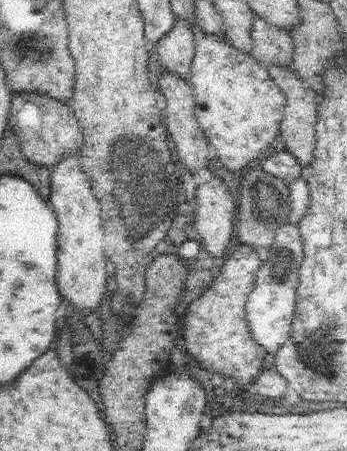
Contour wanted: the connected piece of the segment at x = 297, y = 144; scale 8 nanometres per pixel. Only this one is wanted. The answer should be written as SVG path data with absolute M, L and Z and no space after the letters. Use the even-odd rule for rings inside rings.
M271 65L268 69L270 79L276 83L278 89L287 97L286 107L284 108L283 118L280 124L279 135L283 137L284 145L292 155L296 157L300 166L310 166L314 160L315 145L315 127L317 122L317 109L319 103L323 101L319 97L310 83L306 81L299 73L296 73L290 66Z

